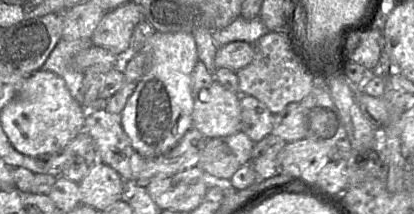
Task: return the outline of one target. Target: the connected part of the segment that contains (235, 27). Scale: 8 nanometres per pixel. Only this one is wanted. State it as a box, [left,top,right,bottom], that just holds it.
[212,16,268,48]

